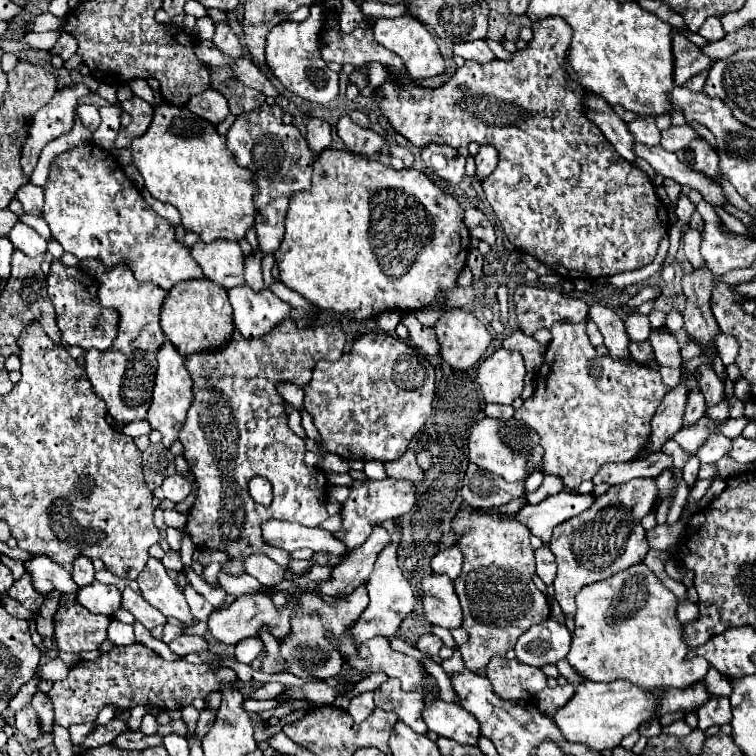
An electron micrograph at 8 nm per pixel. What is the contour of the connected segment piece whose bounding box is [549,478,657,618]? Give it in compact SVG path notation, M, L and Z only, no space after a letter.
M637 478L621 486L611 486L593 502L593 506L589 506L589 510L585 510L585 514L577 514L577 518L569 518L569 522L561 522L553 528L549 548L557 558L557 576L553 582L555 598L569 618L575 618L575 594L581 586L605 580L645 558L649 542L641 518L653 510L655 498L655 480Z

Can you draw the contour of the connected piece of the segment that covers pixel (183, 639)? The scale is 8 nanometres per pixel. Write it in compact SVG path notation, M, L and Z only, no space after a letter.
M181 634L173 642L169 642L169 648L175 654L179 654L179 656L187 656L191 652L203 652L203 650L207 650L207 640L203 636L187 636L187 634Z

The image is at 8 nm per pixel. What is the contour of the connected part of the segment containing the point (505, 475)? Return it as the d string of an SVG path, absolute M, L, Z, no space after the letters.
M483 418L469 430L469 460L483 470L499 474L505 482L519 482L531 474L529 462L533 462L535 470L541 468L541 444L537 434L527 426L521 426L517 418Z

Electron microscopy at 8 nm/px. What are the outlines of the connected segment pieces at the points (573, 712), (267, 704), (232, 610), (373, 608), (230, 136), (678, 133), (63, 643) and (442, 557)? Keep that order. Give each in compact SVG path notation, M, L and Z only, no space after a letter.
M617 680L611 684L585 682L577 686L575 696L555 712L553 720L569 742L581 742L601 752L605 748L619 746L623 736L637 732L645 722L659 720L667 712L697 712L703 704L711 700L711 696L713 694L707 690L707 684L703 680L689 690L641 690L639 686L633 686L633 682L625 680Z
M245 700L245 702L243 702L243 708L245 708L249 714L253 714L253 712L259 712L259 710L277 708L277 704L271 702L271 700L265 700L265 702L259 702L259 700Z
M255 594L255 596L241 596L241 598L237 598L229 608L225 608L225 610L213 610L211 614L209 614L209 630L211 630L211 634L219 640L219 642L223 642L223 644L237 644L239 640L243 640L243 638L247 638L247 636L257 636L257 632L259 632L259 628L263 626L263 624L267 624L269 628L271 628L271 634L277 638L277 640L281 640L281 638L285 638L287 634L289 634L289 620L291 620L291 616L293 614L297 614L299 610L297 608L293 608L293 604L285 604L281 610L275 610L275 606L273 606L273 602L271 602L271 598L267 596L267 594Z
M387 520L383 522L383 526L389 530L391 534L391 542L381 550L381 554L377 556L375 562L375 570L371 574L371 578L367 580L367 592L369 592L369 606L363 610L363 614L359 616L359 620L355 622L355 626L351 628L351 640L353 644L361 646L365 640L373 638L373 636L385 636L389 640L395 638L401 622L413 612L415 606L415 596L413 596L413 588L411 584L405 580L401 568L397 566L397 548L401 544L401 532L395 526L395 520Z
M279 104L261 106L261 110L251 110L249 114L239 114L227 132L227 148L237 156L241 166L247 166L257 180L255 196L255 230L261 244L261 254L251 254L245 260L245 282L253 290L263 290L261 276L261 256L275 254L279 250L281 238L285 236L285 214L289 198L301 190L309 190L313 172L313 154L309 154L309 144L293 124L283 124L283 110Z
M671 126L661 132L661 146L667 152L677 152L695 138L697 138L697 132L691 126Z
M81 604L59 606L55 614L55 642L63 652L97 650L107 640L109 616L93 614Z
M451 546L443 552L437 552L435 558L431 560L433 572L447 574L451 580L455 580L461 574L461 566L463 566L463 554L457 546Z

